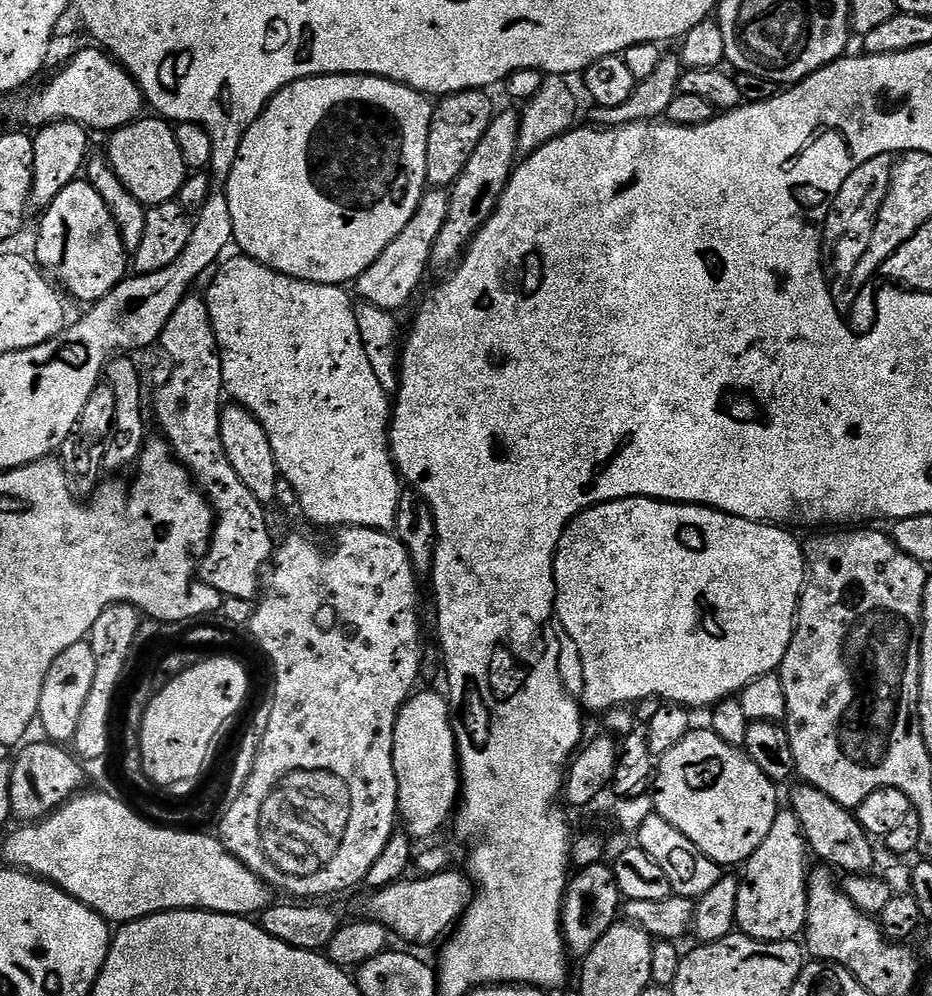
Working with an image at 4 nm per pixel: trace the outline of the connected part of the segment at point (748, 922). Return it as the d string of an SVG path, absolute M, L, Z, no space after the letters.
M781 810L774 818L774 826L770 826L770 834L766 834L766 842L754 850L754 854L743 865L744 876L739 877L738 910L736 911L736 928L741 933L755 940L795 941L796 935L805 931L808 923L808 877L810 875L810 849L808 839L795 813Z

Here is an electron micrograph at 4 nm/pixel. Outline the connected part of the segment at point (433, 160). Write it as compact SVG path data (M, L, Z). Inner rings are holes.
M484 90L456 92L453 96L443 97L433 107L430 138L426 146L426 174L432 188L447 189L456 183L462 170L466 170L470 154L474 154L478 142L482 142L482 134L486 134L494 115L488 95Z

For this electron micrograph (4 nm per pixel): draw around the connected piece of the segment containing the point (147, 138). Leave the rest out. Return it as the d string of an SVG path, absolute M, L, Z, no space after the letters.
M141 118L124 128L118 128L107 137L108 153L106 159L112 165L117 178L124 183L126 190L138 198L145 206L171 204L177 199L190 170L178 150L176 129L163 118Z

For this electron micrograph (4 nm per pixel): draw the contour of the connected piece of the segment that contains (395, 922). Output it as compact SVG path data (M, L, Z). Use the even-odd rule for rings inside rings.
M445 870L436 876L421 876L412 880L403 878L385 888L369 891L364 900L363 915L384 925L393 937L401 936L416 944L432 944L459 921L474 895L473 881L463 871L452 871Z

